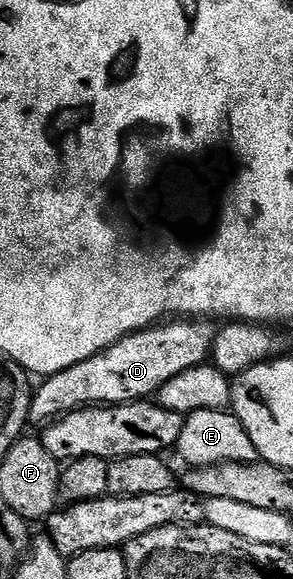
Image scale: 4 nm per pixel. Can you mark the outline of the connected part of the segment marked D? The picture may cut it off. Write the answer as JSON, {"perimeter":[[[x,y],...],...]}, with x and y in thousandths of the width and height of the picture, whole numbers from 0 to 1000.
{"perimeter":[[[567,553],[423,580],[328,615],[246,629],[246,636],[218,636],[218,642],[167,648],[147,658],[157,661],[113,675],[102,729],[171,732],[201,718],[249,715],[311,698],[410,701],[522,689],[587,649],[614,649],[614,642],[642,642],[642,636],[706,630],[734,575],[734,558],[717,553]]]}

